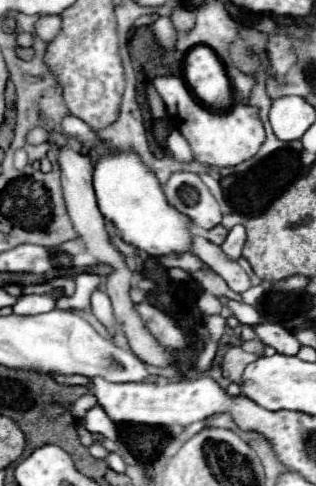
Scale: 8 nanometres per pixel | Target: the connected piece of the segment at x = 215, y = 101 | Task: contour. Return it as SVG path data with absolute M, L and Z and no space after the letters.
M201 46L191 48L185 54L185 78L187 84L193 88L193 92L197 94L197 98L209 106L211 110L225 110L229 108L229 104L233 102L233 94L231 94L231 82L229 76L223 68L223 64L219 62L219 58L215 56L215 52L211 50L201 50Z

